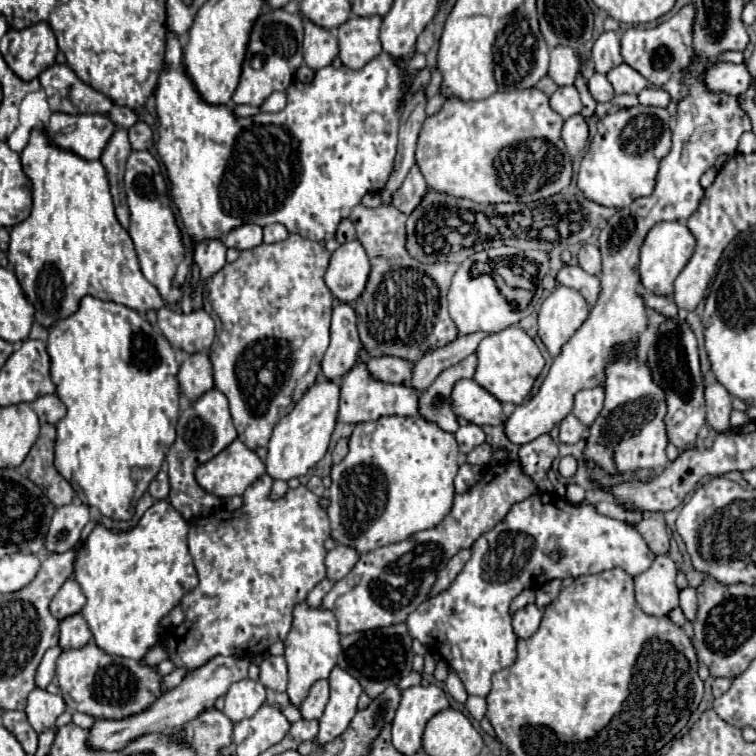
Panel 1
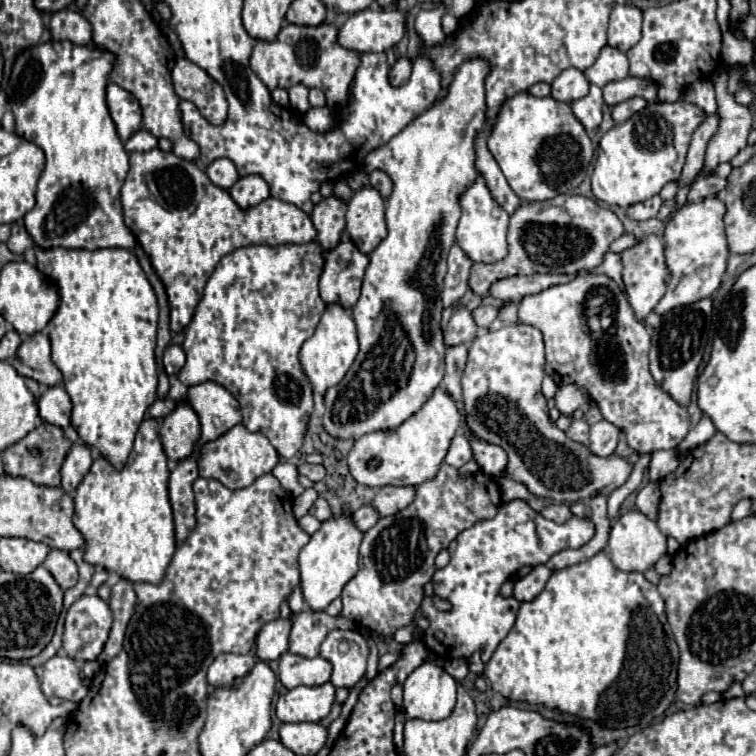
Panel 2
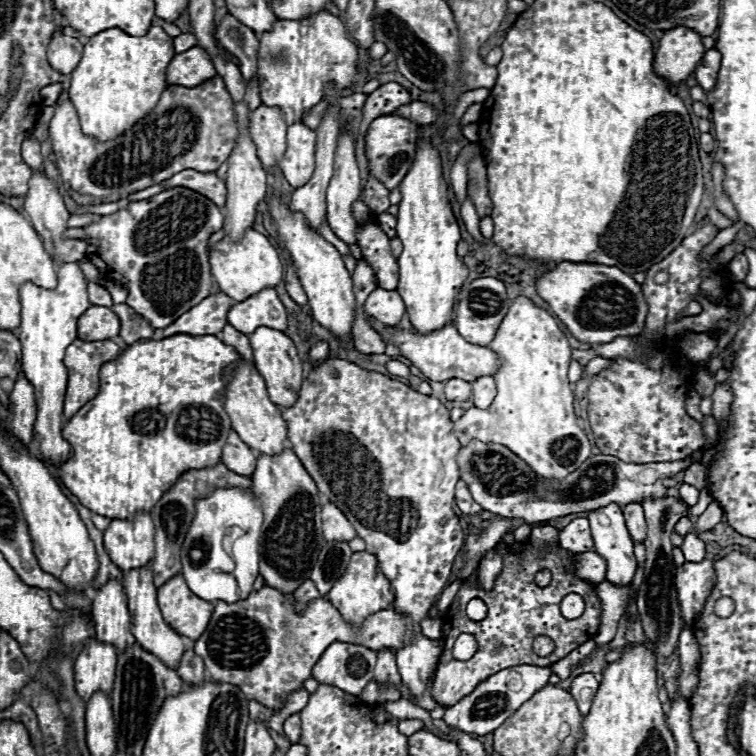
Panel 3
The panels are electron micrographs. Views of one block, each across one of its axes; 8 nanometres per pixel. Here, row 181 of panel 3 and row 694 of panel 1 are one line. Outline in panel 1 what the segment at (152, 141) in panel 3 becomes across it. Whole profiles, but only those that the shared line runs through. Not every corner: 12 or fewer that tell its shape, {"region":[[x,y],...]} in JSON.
{"region":[[92,642],[56,662],[70,712],[122,720],[162,696],[156,666]]}

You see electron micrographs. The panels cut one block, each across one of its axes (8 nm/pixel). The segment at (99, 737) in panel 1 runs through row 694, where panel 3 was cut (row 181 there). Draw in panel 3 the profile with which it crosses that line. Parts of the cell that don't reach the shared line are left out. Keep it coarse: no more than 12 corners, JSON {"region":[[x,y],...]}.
{"region":[[184,170],[164,188],[190,188],[216,206],[226,202],[226,184],[214,172]]}

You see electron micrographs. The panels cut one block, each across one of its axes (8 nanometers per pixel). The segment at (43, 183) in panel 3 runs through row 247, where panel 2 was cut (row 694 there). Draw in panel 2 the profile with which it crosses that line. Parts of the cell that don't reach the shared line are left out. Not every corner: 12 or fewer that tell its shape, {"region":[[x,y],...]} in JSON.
{"region":[[64,654],[38,672],[46,698],[80,702],[88,688]]}

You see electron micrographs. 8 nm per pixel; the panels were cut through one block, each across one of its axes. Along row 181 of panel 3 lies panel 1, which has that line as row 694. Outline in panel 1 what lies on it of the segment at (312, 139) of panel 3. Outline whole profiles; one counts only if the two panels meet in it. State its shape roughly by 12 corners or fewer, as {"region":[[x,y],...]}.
{"region":[[294,608],[286,644],[290,704],[300,708],[340,652],[330,610]]}

